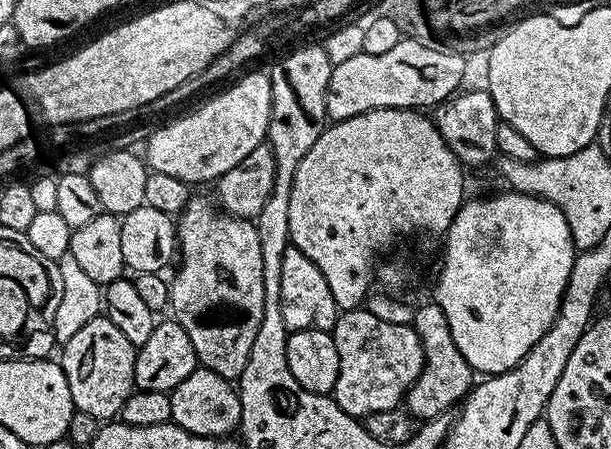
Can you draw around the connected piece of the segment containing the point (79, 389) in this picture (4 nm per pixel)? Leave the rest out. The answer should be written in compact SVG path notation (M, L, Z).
M97 318L86 322L86 326L82 326L82 330L78 330L74 338L70 338L70 342L63 344L64 357L59 357L58 363L68 379L75 411L103 418L108 408L115 409L123 401L126 390L133 387L132 374L136 354L123 343L116 344L117 332L116 323L112 319Z

